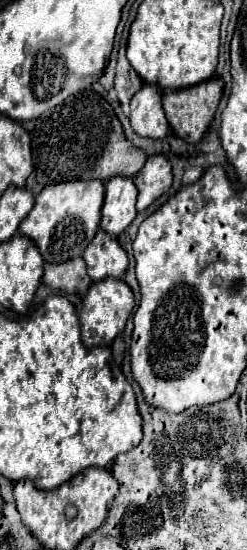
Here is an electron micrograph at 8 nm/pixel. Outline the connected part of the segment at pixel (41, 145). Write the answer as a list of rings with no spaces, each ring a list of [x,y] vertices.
[[[93,89],[71,95],[63,105],[43,113],[31,131],[31,149],[37,181],[45,187],[65,181],[109,181],[117,175],[135,177],[147,161],[145,151],[127,141],[113,107]]]

